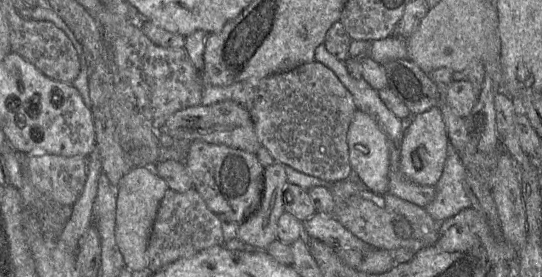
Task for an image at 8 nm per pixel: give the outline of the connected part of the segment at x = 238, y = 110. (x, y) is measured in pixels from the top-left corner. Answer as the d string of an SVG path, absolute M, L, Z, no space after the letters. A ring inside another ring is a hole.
M226 100L212 105L187 107L171 115L159 135L169 135L174 141L201 140L209 144L226 145L257 154L262 146L249 112L240 104Z

